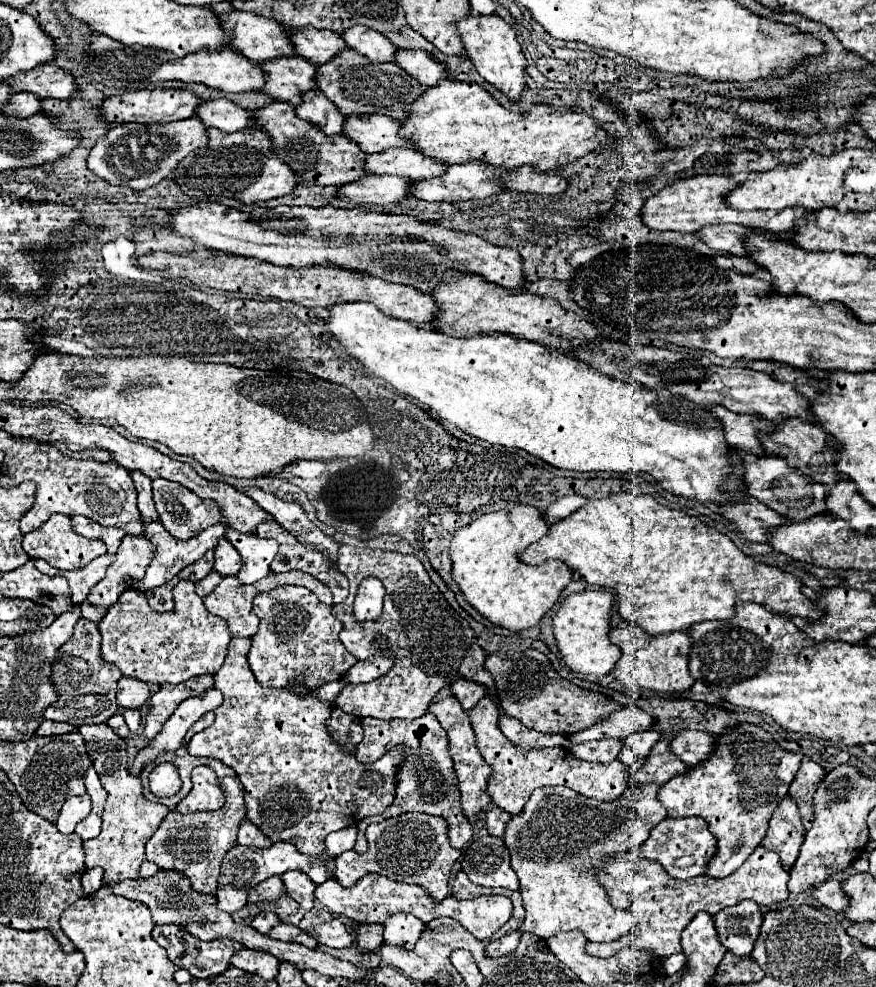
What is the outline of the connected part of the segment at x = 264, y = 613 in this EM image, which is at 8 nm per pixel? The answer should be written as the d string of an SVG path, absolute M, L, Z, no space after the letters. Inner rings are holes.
M283 585L268 593L258 593L258 597L254 597L254 613L260 619L260 627L258 633L252 637L248 663L260 685L268 685L274 689L288 689L292 683L300 683L306 685L308 689L318 689L328 681L342 679L346 671L358 661L354 655L346 651L346 647L339 639L343 624L332 615L332 605L320 603L318 597L310 593L306 587Z

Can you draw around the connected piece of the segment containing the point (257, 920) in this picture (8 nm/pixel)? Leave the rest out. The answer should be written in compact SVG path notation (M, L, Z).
M260 913L254 917L254 921L250 923L258 933L268 933L272 927L276 927L280 923L280 919L274 913Z

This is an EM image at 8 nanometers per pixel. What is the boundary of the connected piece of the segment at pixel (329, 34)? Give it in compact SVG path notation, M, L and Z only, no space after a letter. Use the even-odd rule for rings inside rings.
M314 27L292 31L290 41L294 43L294 51L314 65L324 65L338 55L338 51L346 49L346 43L340 35L334 31L318 31Z

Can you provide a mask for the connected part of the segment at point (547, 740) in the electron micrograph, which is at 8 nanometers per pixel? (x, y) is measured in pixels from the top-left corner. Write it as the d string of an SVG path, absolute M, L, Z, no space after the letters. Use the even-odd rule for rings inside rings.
M498 701L498 709L500 709L500 731L518 749L532 751L532 749L544 749L544 747L562 747L562 749L570 747L568 737L560 733L540 733L540 731L528 729L526 725L522 725L522 721L508 717L500 707L500 701Z

